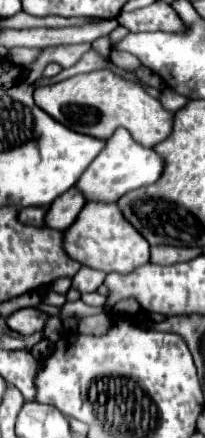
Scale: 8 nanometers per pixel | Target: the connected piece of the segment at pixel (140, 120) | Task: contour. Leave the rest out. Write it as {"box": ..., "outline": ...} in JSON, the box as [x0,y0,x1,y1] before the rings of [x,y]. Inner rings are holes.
{"box":[34,69,174,147],"outline":[[[110,69],[90,71],[52,85],[36,87],[34,101],[40,109],[44,109],[50,117],[66,125],[68,129],[92,135],[102,141],[110,139],[118,127],[124,127],[132,133],[132,137],[136,137],[136,141],[154,147],[164,141],[174,127],[172,111],[168,111],[156,97],[148,95],[140,83],[128,81]]]}

